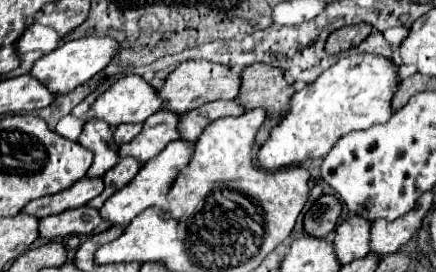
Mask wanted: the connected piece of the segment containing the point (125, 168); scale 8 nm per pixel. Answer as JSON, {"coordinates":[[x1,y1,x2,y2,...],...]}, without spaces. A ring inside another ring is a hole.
{"coordinates":[[120,159,112,169,108,169,104,175,102,175,102,181,104,181,104,189,98,197,90,199,86,205,88,207,94,207,94,209,100,209,102,203,112,195,116,193,118,189,122,189,124,185,128,185,130,179,134,179,134,175,138,173,140,169,140,161,134,161,134,159]]}

